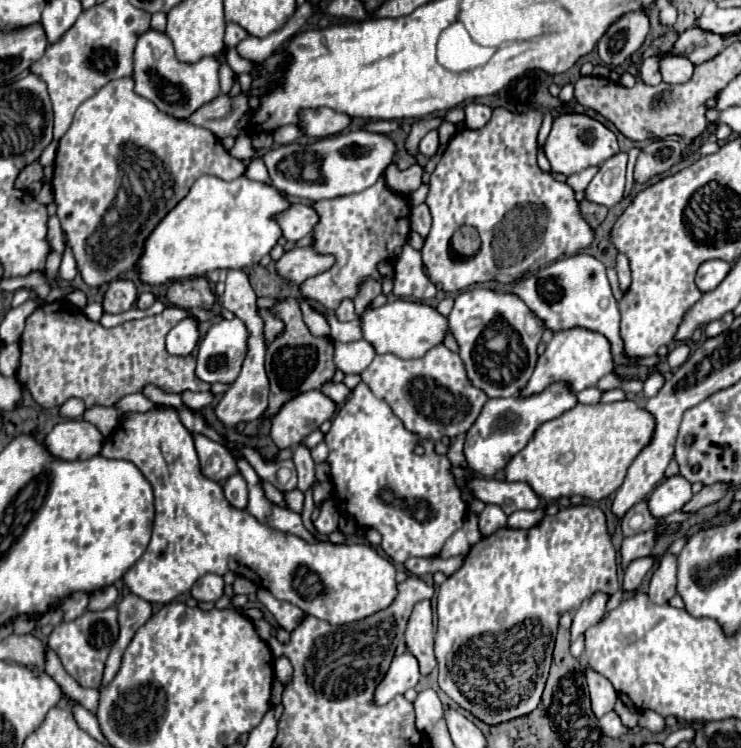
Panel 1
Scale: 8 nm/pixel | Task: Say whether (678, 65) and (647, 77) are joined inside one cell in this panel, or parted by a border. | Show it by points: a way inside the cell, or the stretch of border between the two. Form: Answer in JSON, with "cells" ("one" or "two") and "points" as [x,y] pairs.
{"cells":"two","points":[[654,56],[658,59],[659,71],[663,81]]}

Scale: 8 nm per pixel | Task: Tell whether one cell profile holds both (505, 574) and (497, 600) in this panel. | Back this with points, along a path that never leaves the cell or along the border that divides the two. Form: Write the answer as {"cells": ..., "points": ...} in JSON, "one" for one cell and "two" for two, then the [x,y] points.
{"cells":"one","points":[[502,587]]}

